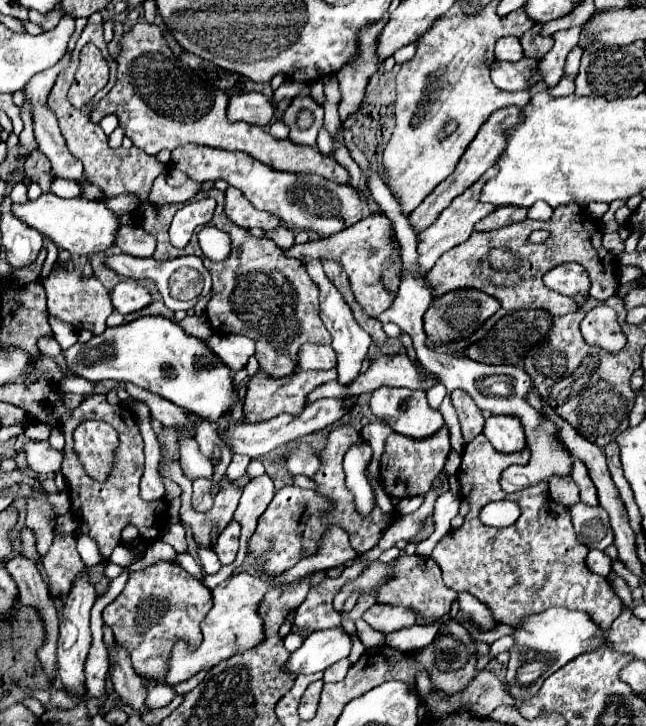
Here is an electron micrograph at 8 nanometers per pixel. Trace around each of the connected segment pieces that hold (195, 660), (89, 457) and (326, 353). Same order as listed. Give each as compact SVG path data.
M234 574L226 586L218 586L212 590L212 598L214 598L214 606L208 612L208 616L202 620L202 644L196 650L190 650L184 642L178 642L174 646L172 658L170 658L170 670L168 670L168 678L166 682L176 686L178 682L184 682L188 678L192 678L194 674L198 674L200 670L208 670L212 666L216 666L218 662L224 662L228 658L232 658L234 654L252 650L254 646L262 644L266 640L266 626L264 620L258 612L260 602L264 598L264 594L272 588L286 588L288 584L270 584L264 582L258 576L250 576L250 574Z
M88 420L74 430L74 448L80 454L86 472L96 480L108 476L112 466L112 452L116 446L116 430L104 422Z
M304 344L298 352L296 360L298 370L328 370L332 366L336 366L336 354L332 346Z

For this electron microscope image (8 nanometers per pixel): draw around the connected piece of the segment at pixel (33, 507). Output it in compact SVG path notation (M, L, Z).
M28 496L28 506L26 506L26 526L34 530L36 534L36 544L38 544L38 552L44 554L48 552L48 546L52 544L52 532L54 526L50 524L50 518L56 516L52 506L46 504L40 498L32 498Z

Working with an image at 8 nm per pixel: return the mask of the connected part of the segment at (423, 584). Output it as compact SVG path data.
M404 554L404 556L398 556L396 560L392 560L388 564L372 562L360 578L348 582L348 586L344 586L338 592L338 596L334 598L334 606L344 606L346 598L352 592L358 592L360 596L374 594L378 604L414 608L426 620L426 626L434 624L436 618L442 618L444 614L448 614L452 600L458 596L454 590L448 590L448 586L444 586L440 566L436 566L436 562L430 556L418 556L418 554L414 554L414 556Z

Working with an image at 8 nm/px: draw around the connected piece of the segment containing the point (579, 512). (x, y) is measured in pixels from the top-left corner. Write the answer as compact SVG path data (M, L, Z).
M576 502L568 510L576 536L584 546L604 550L612 544L614 534L608 524L608 514L602 506L588 506L584 502Z

